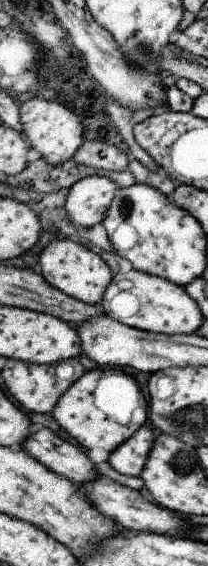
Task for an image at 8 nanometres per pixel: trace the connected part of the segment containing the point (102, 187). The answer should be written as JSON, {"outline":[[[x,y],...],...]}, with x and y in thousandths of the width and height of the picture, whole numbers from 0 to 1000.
{"outline":[[[423,311],[341,327],[313,369],[365,401],[433,405],[486,394],[548,352],[567,327],[510,311]]]}

